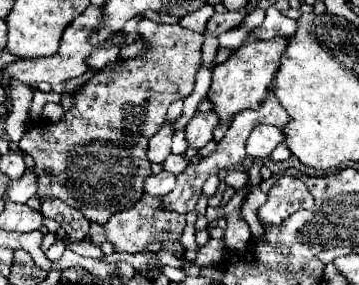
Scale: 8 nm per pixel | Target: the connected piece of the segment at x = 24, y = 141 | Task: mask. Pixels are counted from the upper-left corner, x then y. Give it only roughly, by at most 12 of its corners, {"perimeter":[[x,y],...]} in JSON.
{"perimeter":[[203,33],[147,43],[73,93],[21,151],[37,197],[105,225],[143,197],[147,143],[191,95]]}

